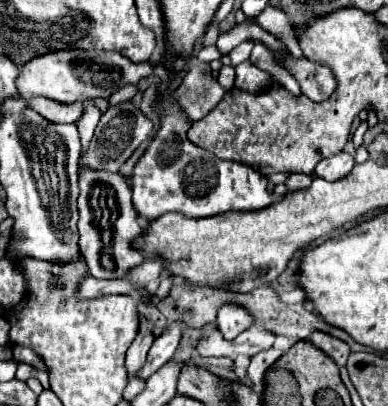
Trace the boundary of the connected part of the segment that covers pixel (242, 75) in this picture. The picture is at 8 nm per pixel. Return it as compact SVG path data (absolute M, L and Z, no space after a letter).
M250 61L236 67L236 87L238 89L254 91L254 89L262 89L262 85L274 85L274 81L270 79L268 73L260 71Z

